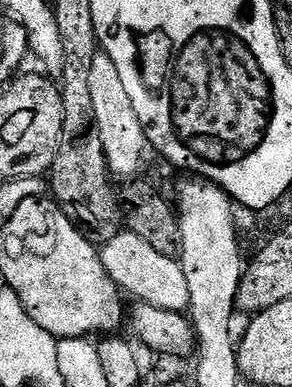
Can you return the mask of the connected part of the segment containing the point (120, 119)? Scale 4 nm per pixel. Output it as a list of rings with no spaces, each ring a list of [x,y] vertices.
[[[103,51],[96,52],[94,63],[90,67],[90,96],[94,102],[94,119],[98,135],[102,135],[102,147],[108,160],[109,174],[116,179],[139,178],[140,168],[144,165],[144,149],[146,150],[144,125],[134,111],[134,103],[130,103],[130,94],[122,84],[118,67],[114,67],[114,59],[110,59],[110,55]]]

